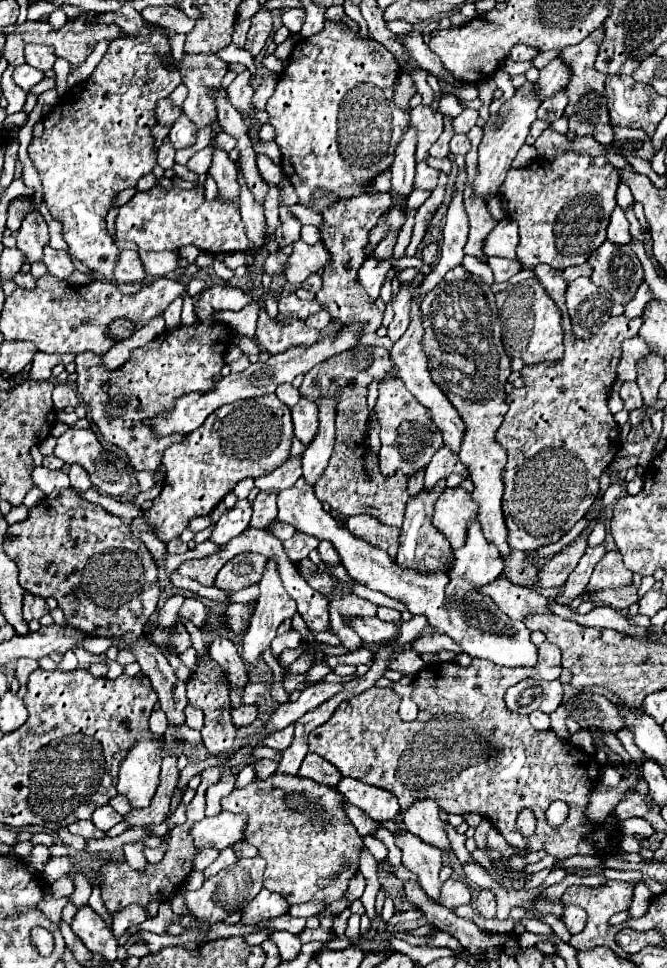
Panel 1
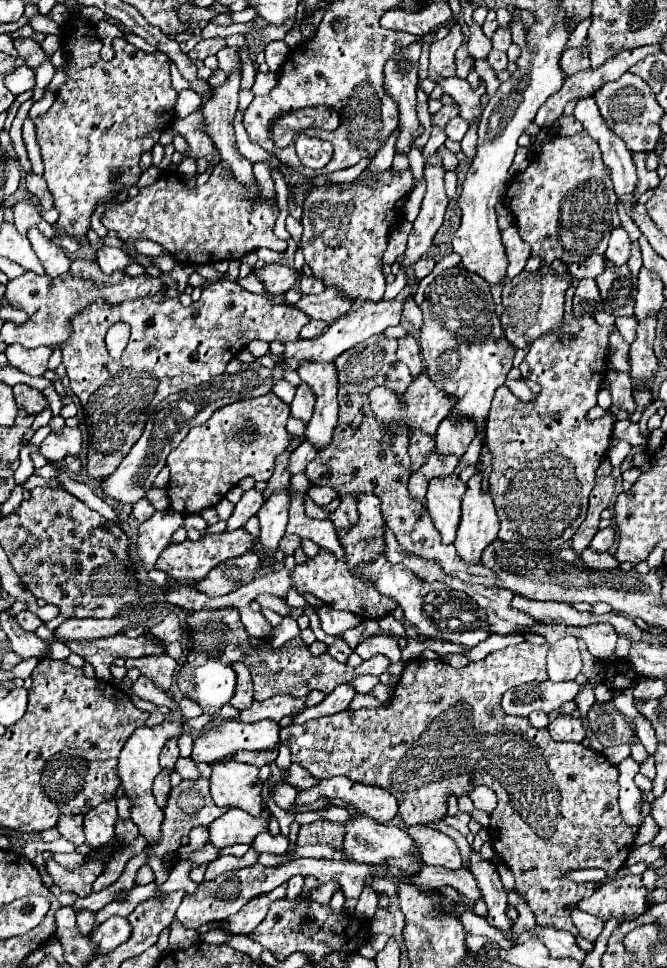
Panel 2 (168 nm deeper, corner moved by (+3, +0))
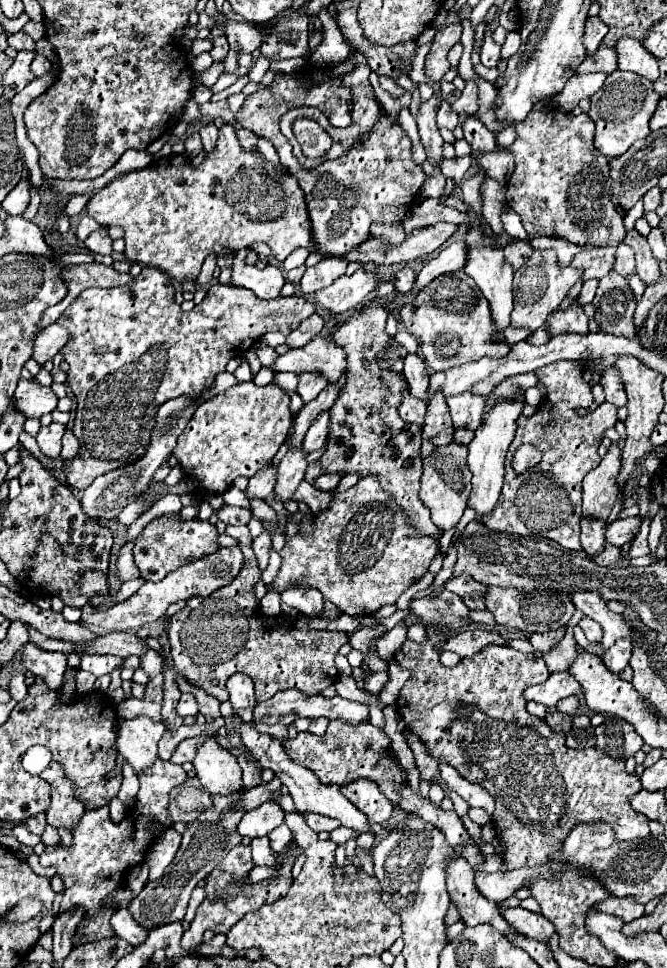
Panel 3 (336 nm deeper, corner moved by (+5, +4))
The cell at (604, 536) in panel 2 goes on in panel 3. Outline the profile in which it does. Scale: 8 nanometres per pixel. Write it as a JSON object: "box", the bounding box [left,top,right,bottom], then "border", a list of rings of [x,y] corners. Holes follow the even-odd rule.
{"box":[605,516,641,546],"border":[[[635,516],[635,518],[621,518],[621,520],[617,520],[617,522],[607,526],[605,538],[611,544],[615,544],[615,546],[625,546],[625,544],[633,542],[633,538],[639,532],[639,526],[641,526],[641,518],[639,516]]]}

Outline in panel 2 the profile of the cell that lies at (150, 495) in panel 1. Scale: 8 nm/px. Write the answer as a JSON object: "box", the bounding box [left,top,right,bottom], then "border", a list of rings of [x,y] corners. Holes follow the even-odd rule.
{"box":[145,487,169,511],"border":[[[153,487],[146,492],[145,497],[149,499],[157,511],[169,508],[169,499],[165,488]]]}

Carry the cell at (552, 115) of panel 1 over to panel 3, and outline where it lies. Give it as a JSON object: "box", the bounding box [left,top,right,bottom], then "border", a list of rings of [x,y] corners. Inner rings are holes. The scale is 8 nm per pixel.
{"box":[577,44,617,74],"border":[[[601,44],[593,56],[585,58],[585,62],[577,68],[577,74],[591,74],[591,72],[611,74],[615,70],[617,70],[617,52]]]}

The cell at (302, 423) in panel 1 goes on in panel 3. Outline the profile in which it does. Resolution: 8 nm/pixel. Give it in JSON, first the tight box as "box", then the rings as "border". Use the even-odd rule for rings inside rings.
{"box":[299,372,327,402],"border":[[[305,372],[299,374],[299,396],[303,398],[303,402],[311,402],[313,398],[317,398],[317,394],[327,386],[327,378],[317,374],[317,372]]]}

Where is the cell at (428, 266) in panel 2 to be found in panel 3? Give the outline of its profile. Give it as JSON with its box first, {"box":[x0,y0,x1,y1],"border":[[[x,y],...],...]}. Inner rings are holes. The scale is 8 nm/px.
{"box":[393,266,415,292],"border":[[[405,266],[405,268],[401,268],[401,270],[397,272],[393,286],[395,286],[395,290],[399,290],[399,292],[409,292],[409,290],[413,288],[413,282],[415,282],[415,274],[413,274],[413,270],[411,270],[409,266]]]}

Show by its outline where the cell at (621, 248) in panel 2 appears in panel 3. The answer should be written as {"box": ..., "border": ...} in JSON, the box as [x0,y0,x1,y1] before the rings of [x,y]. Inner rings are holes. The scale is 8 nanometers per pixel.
{"box":[615,244,637,278],"border":[[[619,244],[617,246],[617,262],[615,262],[615,272],[621,274],[623,278],[629,278],[633,274],[637,274],[635,270],[635,258],[633,258],[633,250],[629,250],[629,246]]]}

